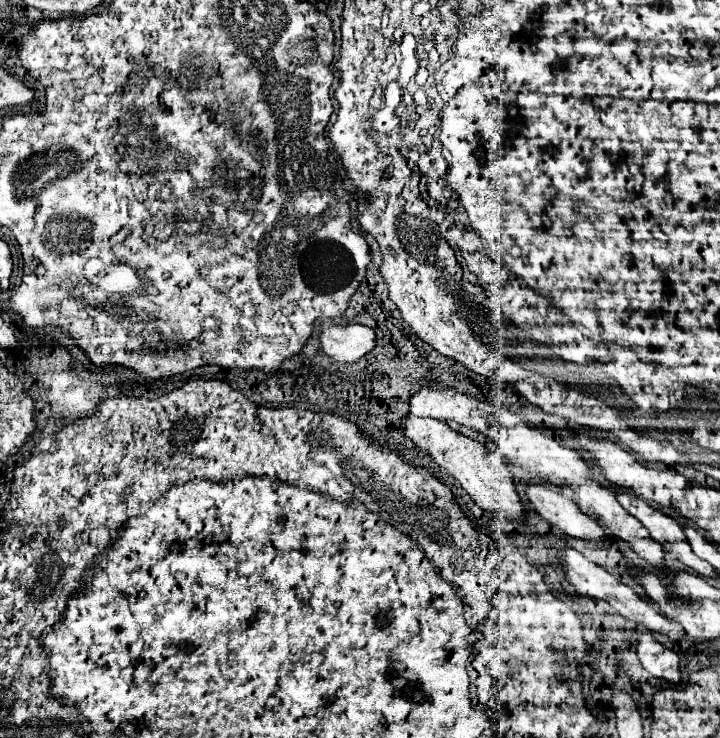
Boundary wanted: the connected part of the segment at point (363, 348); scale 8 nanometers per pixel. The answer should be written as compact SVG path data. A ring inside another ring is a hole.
M320 325L320 345L326 355L352 363L374 347L374 331L364 325Z

